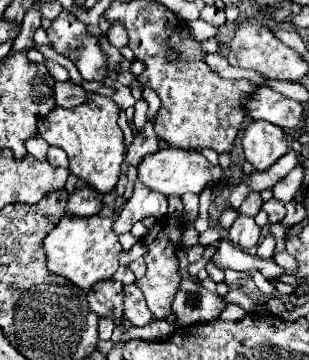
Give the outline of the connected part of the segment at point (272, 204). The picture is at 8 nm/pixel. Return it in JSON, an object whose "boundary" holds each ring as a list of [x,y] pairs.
{"boundary":[[[276,198],[264,202],[264,204],[262,204],[262,210],[266,210],[268,220],[270,220],[272,224],[274,224],[274,222],[282,222],[282,216],[284,216],[284,212],[286,212],[284,206],[282,206],[282,202],[276,200]]]}

